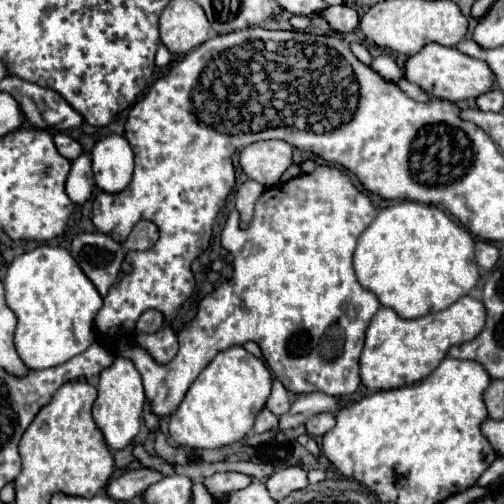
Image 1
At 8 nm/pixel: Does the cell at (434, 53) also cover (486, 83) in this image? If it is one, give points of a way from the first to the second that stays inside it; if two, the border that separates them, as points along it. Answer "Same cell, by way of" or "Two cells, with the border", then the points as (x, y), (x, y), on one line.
Same cell, by way of (448, 63)

